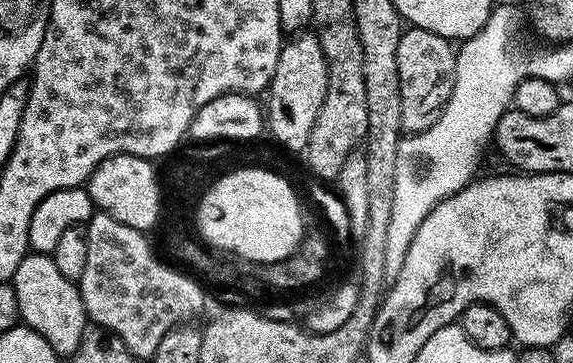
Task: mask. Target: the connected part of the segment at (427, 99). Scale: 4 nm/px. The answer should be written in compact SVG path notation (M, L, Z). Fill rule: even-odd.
M409 27L401 34L398 44L398 81L401 82L401 126L405 133L435 129L440 115L454 90L456 53L453 41L430 30Z

